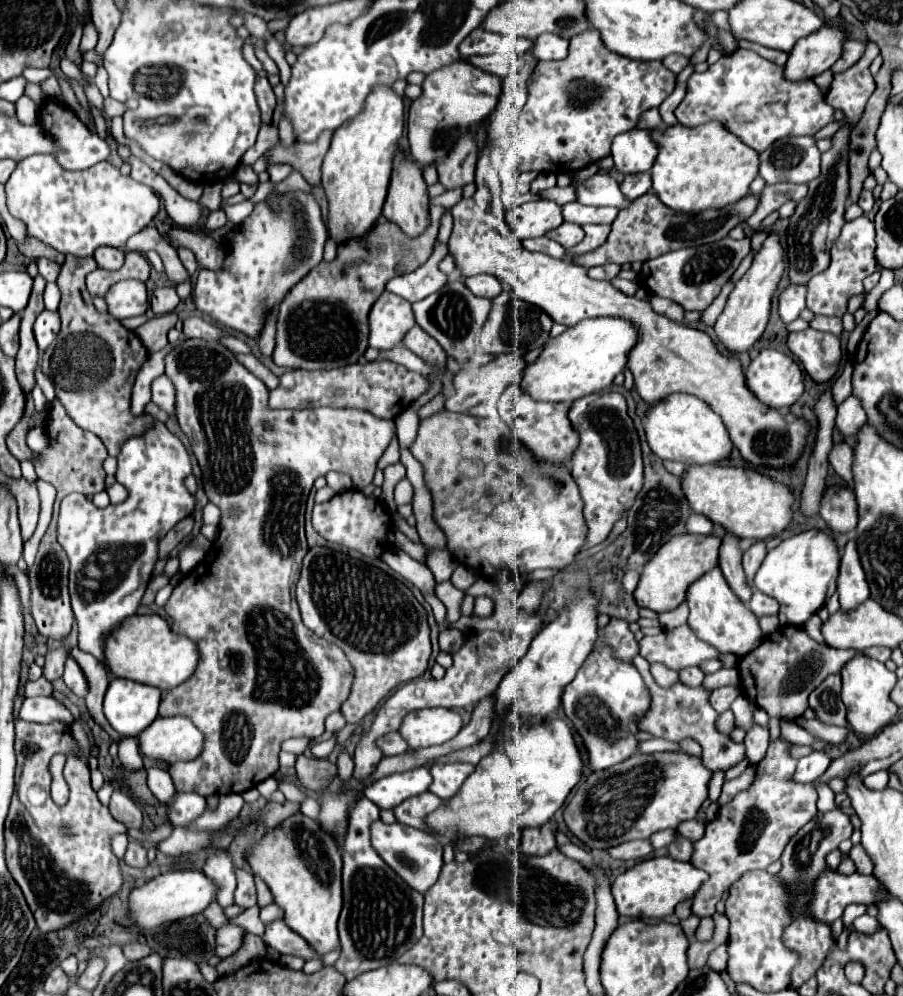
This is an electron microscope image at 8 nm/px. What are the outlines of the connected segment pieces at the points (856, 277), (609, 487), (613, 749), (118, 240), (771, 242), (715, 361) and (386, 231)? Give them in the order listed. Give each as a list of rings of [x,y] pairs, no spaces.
[[[860,216],[856,220],[850,220],[844,224],[842,234],[832,244],[832,262],[828,270],[814,276],[808,282],[808,298],[806,304],[814,314],[822,316],[838,316],[842,318],[846,314],[848,300],[854,294],[864,292],[864,278],[870,276],[876,270],[876,258],[874,258],[874,222],[868,216]]]
[[[596,392],[596,394],[588,394],[580,400],[576,400],[568,412],[568,418],[572,422],[572,428],[576,428],[580,442],[576,448],[576,454],[570,460],[570,472],[580,488],[580,496],[584,502],[584,518],[588,524],[588,536],[586,536],[586,544],[580,548],[588,550],[598,546],[602,540],[606,540],[606,536],[610,534],[614,522],[620,518],[622,510],[630,508],[630,504],[634,502],[636,494],[642,488],[642,452],[640,452],[640,440],[638,440],[638,432],[634,428],[632,418],[628,416],[628,408],[626,408],[626,400],[620,392]]]
[[[604,644],[590,652],[576,678],[564,688],[560,702],[564,714],[582,736],[590,770],[604,770],[638,752],[638,722],[650,708],[650,692],[640,672],[630,662],[620,660],[610,646]]]
[[[34,154],[18,162],[16,170],[6,182],[6,196],[8,196],[8,210],[12,216],[20,218],[28,226],[28,236],[36,236],[44,244],[56,248],[62,254],[74,256],[92,256],[100,246],[114,246],[124,248],[124,242],[146,228],[154,216],[160,212],[160,198],[158,194],[130,176],[122,176],[118,168],[110,162],[98,162],[88,170],[68,172],[56,164],[56,158],[50,154]]]
[[[770,232],[768,238],[762,242],[762,248],[756,252],[752,266],[748,272],[736,282],[732,294],[726,300],[724,312],[718,316],[714,330],[720,338],[720,342],[730,350],[730,352],[742,352],[748,350],[764,332],[768,318],[770,318],[770,308],[772,308],[772,298],[778,290],[778,282],[784,274],[784,250],[780,246],[780,236],[778,232]]]
[[[526,50],[520,70],[504,78],[500,100],[490,114],[492,128],[488,128],[488,136],[492,136],[492,144],[480,152],[476,166],[478,190],[472,198],[462,198],[452,208],[454,228],[448,240],[448,250],[454,256],[460,276],[468,278],[476,274],[492,274],[500,282],[508,282],[518,298],[542,308],[554,322],[566,326],[574,326],[584,318],[598,316],[618,316],[634,322],[640,326],[640,342],[628,356],[628,368],[634,374],[636,392],[648,406],[658,404],[674,392],[694,394],[704,400],[712,412],[722,416],[734,446],[740,450],[746,462],[772,470],[794,468],[804,452],[810,424],[804,418],[794,416],[790,410],[780,412],[762,404],[746,386],[746,376],[738,356],[722,354],[706,332],[690,328],[682,322],[668,320],[666,316],[656,314],[648,302],[622,294],[610,282],[590,278],[586,268],[574,264],[570,258],[558,260],[540,252],[528,252],[516,234],[508,228],[504,220],[506,210],[500,198],[502,186],[498,180],[498,168],[508,148],[508,128],[512,128],[526,104],[528,76],[532,76],[536,62],[538,60],[532,56],[532,50]]]
[[[430,204],[430,226],[416,240],[406,240],[396,224],[384,220],[378,228],[372,228],[364,240],[358,238],[340,244],[336,260],[320,262],[282,300],[276,322],[274,364],[284,368],[330,370],[360,362],[368,348],[368,314],[372,304],[384,292],[390,278],[414,272],[428,260],[442,214],[442,206]]]

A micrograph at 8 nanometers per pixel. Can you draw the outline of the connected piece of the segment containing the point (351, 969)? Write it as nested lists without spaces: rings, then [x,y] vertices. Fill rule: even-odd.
[[[360,798],[348,816],[346,840],[342,844],[342,888],[348,908],[348,918],[338,926],[348,930],[348,980],[360,972],[396,962],[422,936],[422,894],[410,888],[372,848],[370,824],[378,820],[380,808],[368,798]]]

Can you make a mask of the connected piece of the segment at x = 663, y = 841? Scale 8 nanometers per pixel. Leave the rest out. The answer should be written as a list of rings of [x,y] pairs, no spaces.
[[[664,830],[664,832],[656,832],[650,836],[650,842],[654,848],[668,848],[668,844],[676,838],[678,830]]]

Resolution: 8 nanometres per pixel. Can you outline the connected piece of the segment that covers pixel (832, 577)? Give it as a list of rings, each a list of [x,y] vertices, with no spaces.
[[[814,528],[800,532],[782,540],[776,548],[772,548],[766,558],[762,560],[758,572],[754,574],[752,586],[766,596],[772,596],[780,604],[780,622],[782,626],[800,626],[812,614],[824,606],[826,598],[834,594],[836,580],[838,580],[838,566],[840,554],[834,540],[824,534],[816,532]]]

